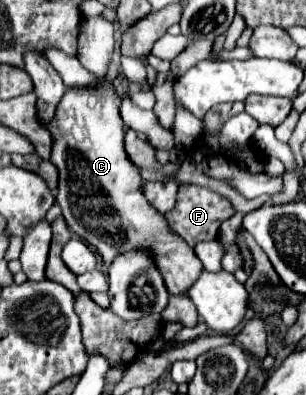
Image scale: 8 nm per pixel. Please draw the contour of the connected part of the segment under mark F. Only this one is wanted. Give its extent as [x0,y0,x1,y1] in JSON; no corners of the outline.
[165,184,235,248]

